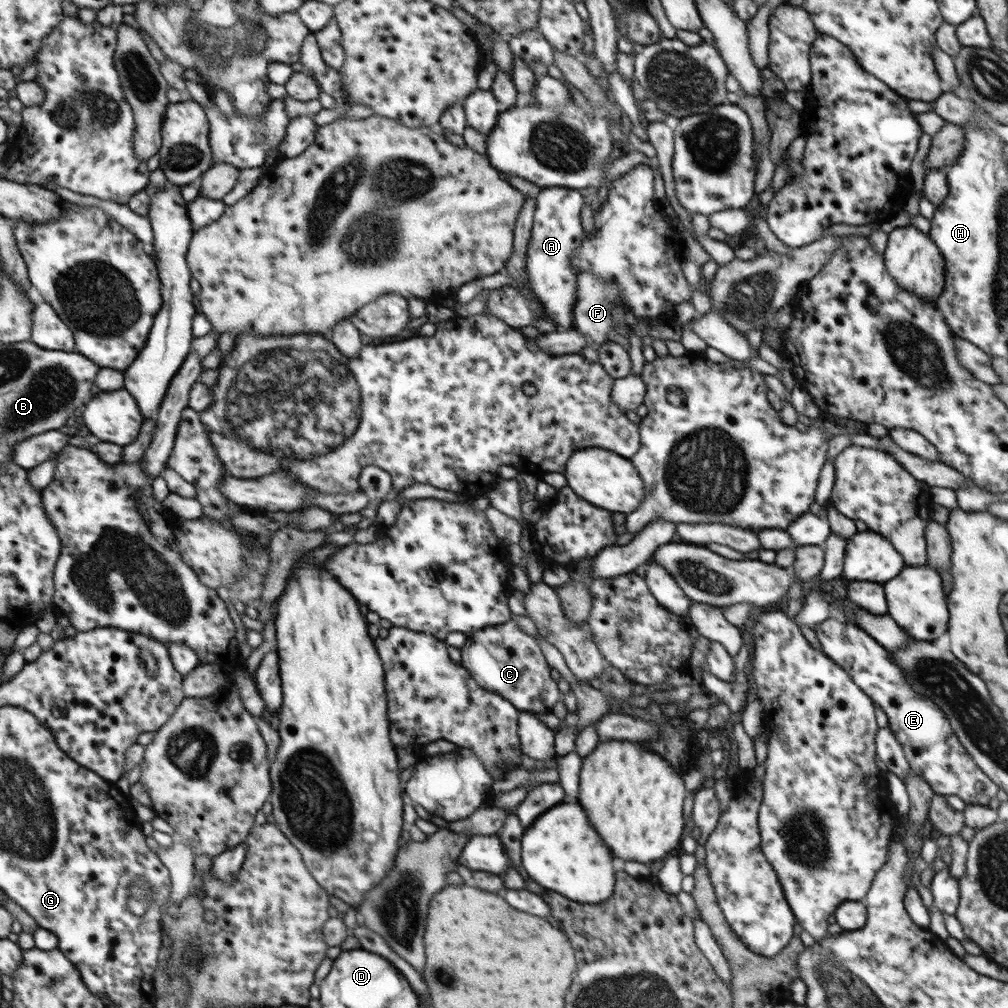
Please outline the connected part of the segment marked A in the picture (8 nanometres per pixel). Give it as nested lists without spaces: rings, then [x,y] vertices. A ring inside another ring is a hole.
[[[544,187],[538,195],[533,216],[531,237],[526,253],[527,283],[531,291],[545,306],[545,313],[560,329],[569,329],[574,324],[572,309],[576,302],[577,272],[571,264],[573,252],[581,247],[584,236],[580,212],[584,200],[578,189]]]

